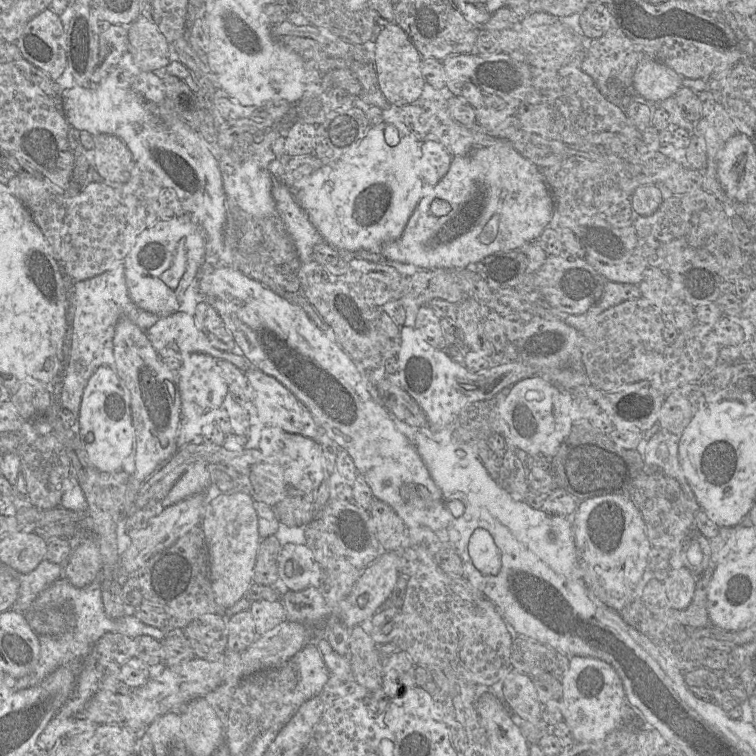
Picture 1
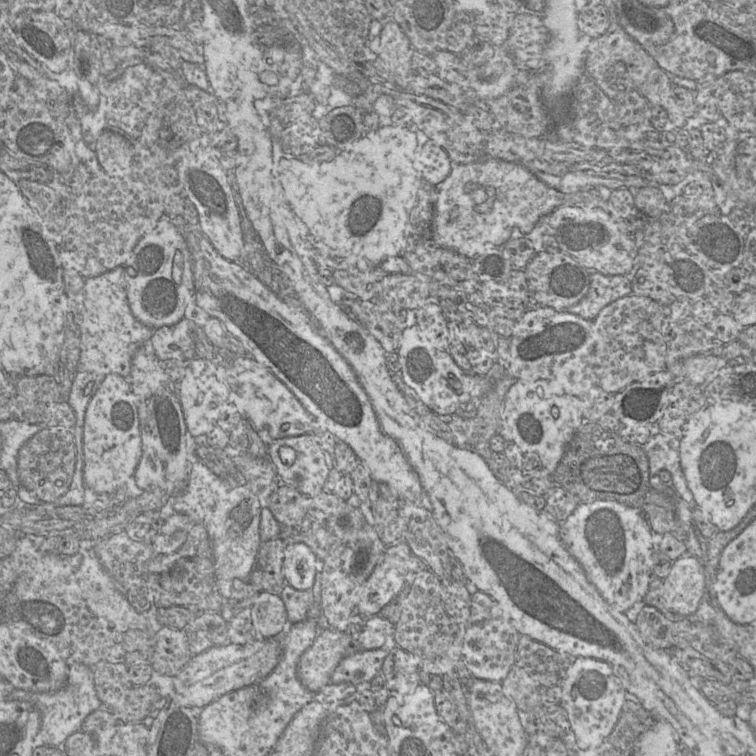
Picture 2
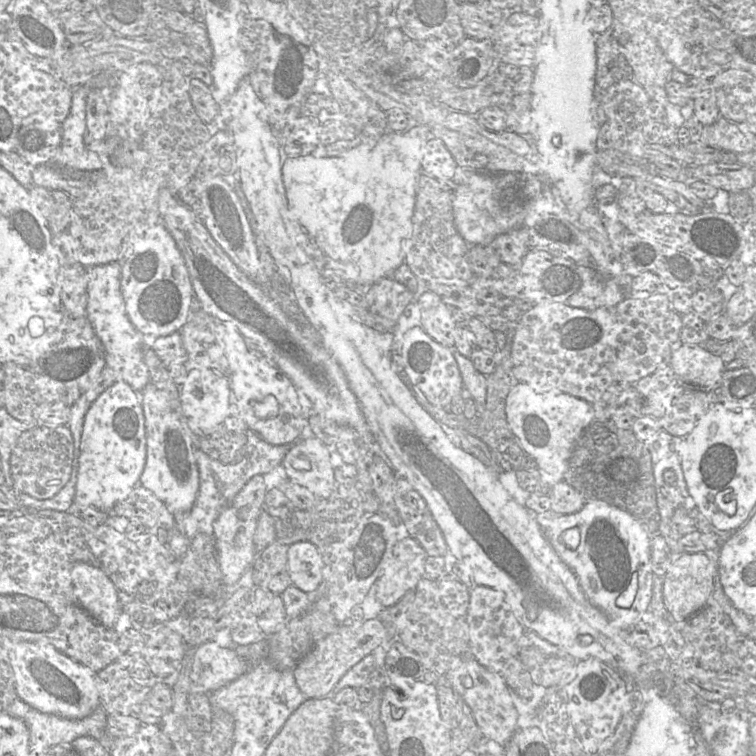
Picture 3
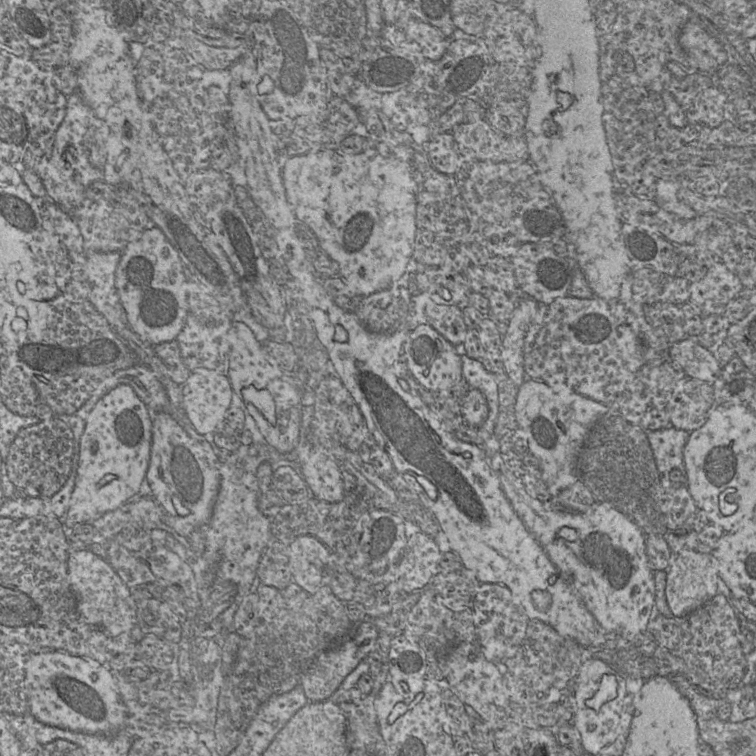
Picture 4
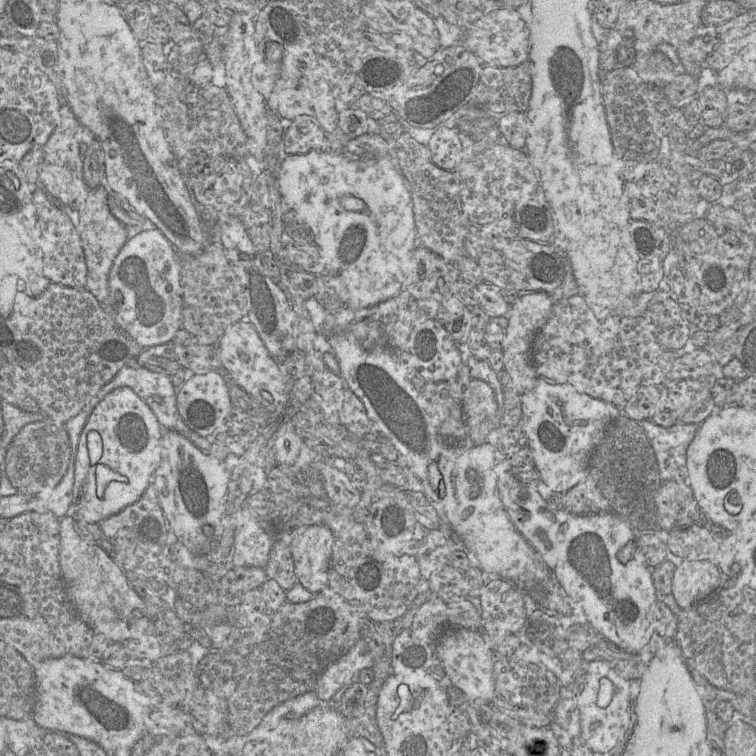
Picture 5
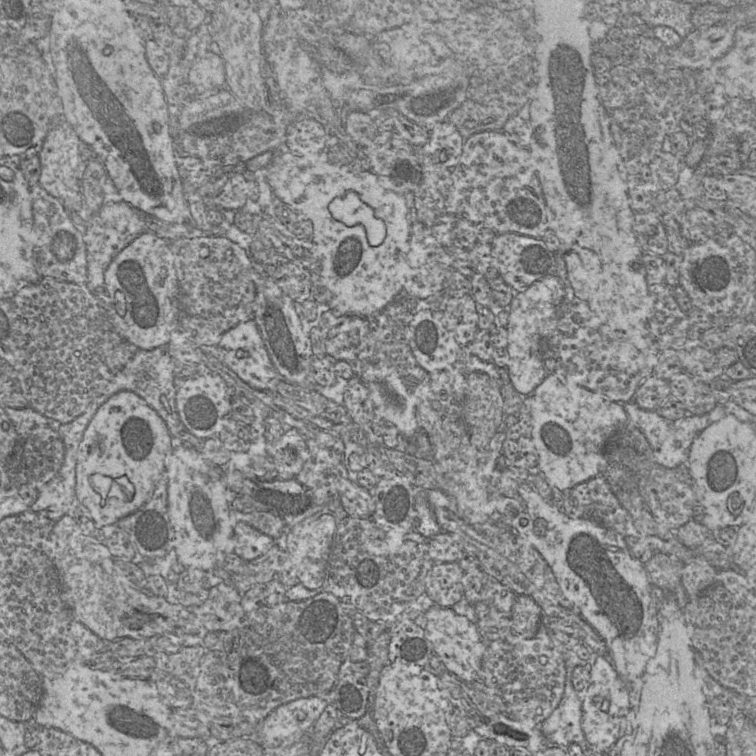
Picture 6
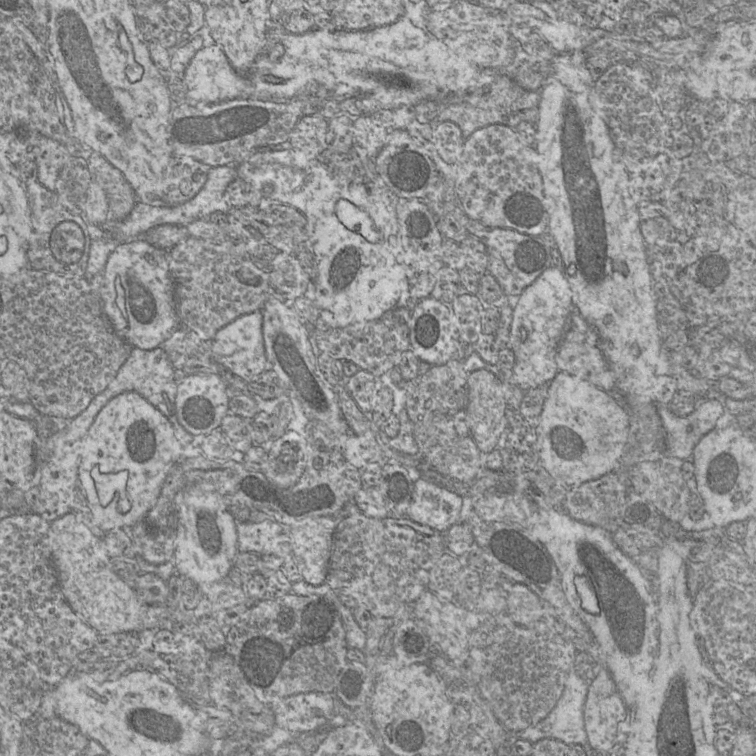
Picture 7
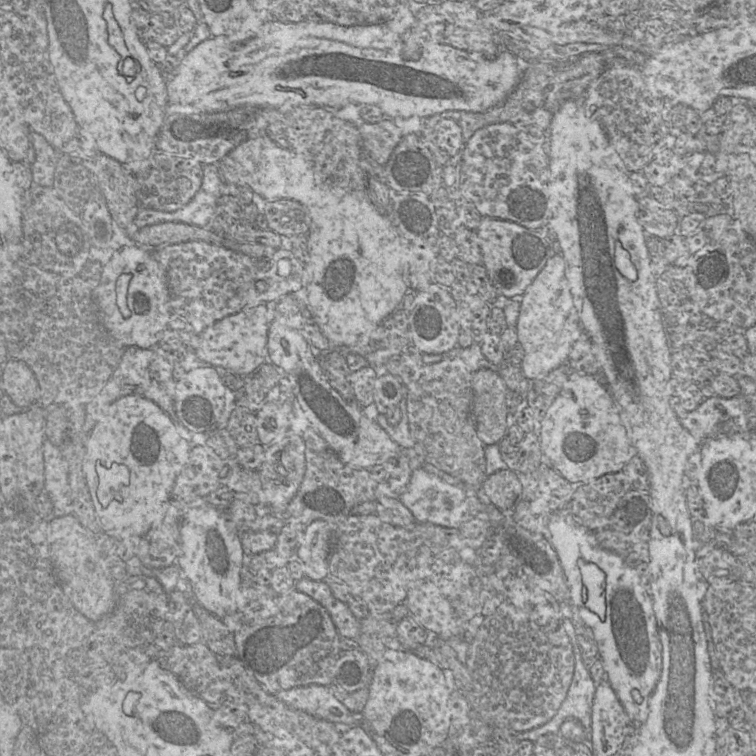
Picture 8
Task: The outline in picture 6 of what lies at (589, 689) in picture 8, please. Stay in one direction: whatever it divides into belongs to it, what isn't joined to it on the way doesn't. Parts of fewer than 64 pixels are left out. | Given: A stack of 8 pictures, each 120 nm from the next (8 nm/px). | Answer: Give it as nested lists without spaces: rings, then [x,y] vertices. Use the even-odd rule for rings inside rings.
[[[566,672],[563,697],[551,713],[540,724],[540,730],[550,745],[567,747],[576,743],[582,750],[592,748],[582,730],[582,695],[574,689],[572,672]]]

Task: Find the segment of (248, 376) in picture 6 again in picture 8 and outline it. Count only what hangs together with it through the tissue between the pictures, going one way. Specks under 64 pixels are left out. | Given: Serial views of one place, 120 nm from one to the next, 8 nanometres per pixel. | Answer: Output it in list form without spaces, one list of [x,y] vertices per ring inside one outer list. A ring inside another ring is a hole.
[[[266,303],[244,308],[237,313],[223,317],[198,334],[198,348],[195,354],[200,360],[219,370],[246,376],[266,361],[268,331]]]

